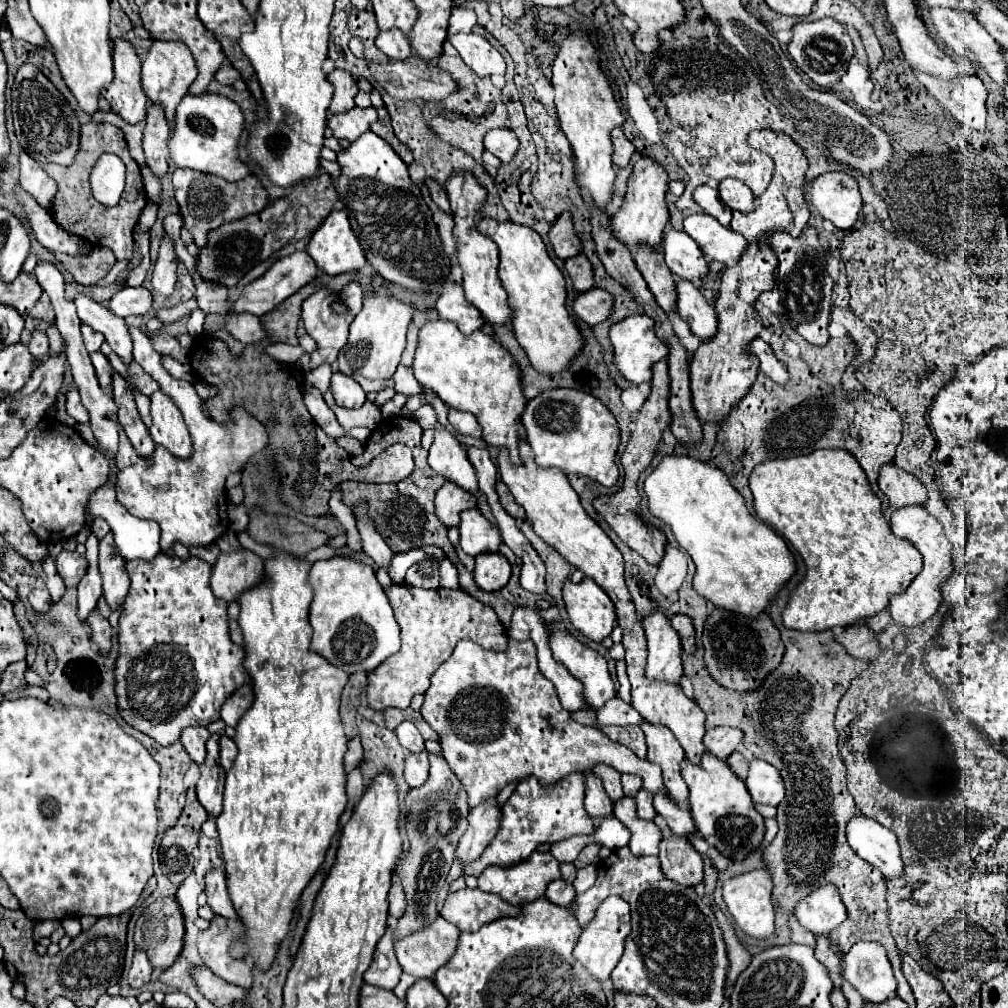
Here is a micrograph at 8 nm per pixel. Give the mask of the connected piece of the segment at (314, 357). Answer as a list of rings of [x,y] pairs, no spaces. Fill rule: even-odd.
[[[357,281],[347,283],[341,291],[331,291],[331,289],[319,289],[313,293],[309,299],[303,301],[303,313],[301,319],[305,323],[307,333],[315,339],[317,349],[311,353],[311,367],[319,367],[321,363],[333,363],[337,359],[337,353],[343,349],[347,343],[349,335],[349,325],[355,319],[355,315],[361,311],[361,299],[363,299],[363,289]]]

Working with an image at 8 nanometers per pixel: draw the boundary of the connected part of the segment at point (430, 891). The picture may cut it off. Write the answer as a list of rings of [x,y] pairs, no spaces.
[[[429,755],[431,771],[429,779],[419,789],[411,789],[405,805],[409,809],[407,813],[407,837],[409,837],[409,853],[405,859],[397,865],[395,873],[401,877],[405,895],[407,895],[407,911],[397,921],[395,933],[399,937],[409,935],[413,931],[419,931],[429,925],[429,921],[437,919],[437,893],[445,885],[445,877],[453,865],[455,859],[455,847],[459,837],[467,829],[467,793],[461,785],[461,781],[455,777],[455,773],[449,769],[443,757]]]

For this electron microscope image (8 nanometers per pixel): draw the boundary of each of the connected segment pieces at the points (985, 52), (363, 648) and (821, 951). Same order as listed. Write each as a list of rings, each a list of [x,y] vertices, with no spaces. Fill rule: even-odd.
[[[929,7],[927,11],[929,11],[931,21],[935,25],[935,37],[939,41],[943,41],[945,47],[953,49],[961,57],[965,57],[965,53],[969,53],[969,57],[973,57],[979,65],[985,67],[985,71],[989,73],[989,77],[997,85],[1001,85],[1001,87],[1005,85],[1007,69],[1005,69],[1005,63],[999,55],[999,45],[971,13],[965,13],[965,11],[959,11],[959,9],[945,9],[945,7]]]
[[[349,557],[315,561],[309,573],[309,583],[313,587],[313,603],[309,609],[309,621],[313,627],[311,651],[321,653],[329,663],[347,673],[369,673],[401,649],[393,607],[375,579],[371,565]]]
[[[823,935],[817,937],[815,957],[817,957],[821,963],[829,965],[829,973],[831,973],[831,979],[833,979],[833,983],[835,983],[835,989],[841,989],[841,981],[843,981],[843,979],[841,979],[841,955],[831,949],[827,937],[823,937]]]

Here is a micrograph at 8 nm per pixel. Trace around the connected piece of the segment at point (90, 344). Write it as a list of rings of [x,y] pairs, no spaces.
[[[81,325],[81,333],[83,333],[83,341],[85,341],[85,347],[89,353],[97,351],[101,347],[101,343],[105,341],[105,337],[97,331],[93,331],[89,325]]]

